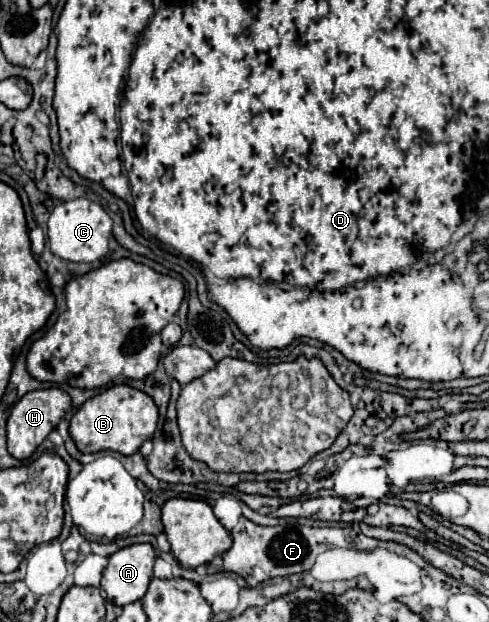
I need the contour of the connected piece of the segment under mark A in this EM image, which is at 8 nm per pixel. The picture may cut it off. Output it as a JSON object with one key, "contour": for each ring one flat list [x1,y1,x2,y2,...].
{"contour":[[134,544,112,554,100,584,108,600,116,606,140,600,150,584,154,560,156,552,150,544]]}

